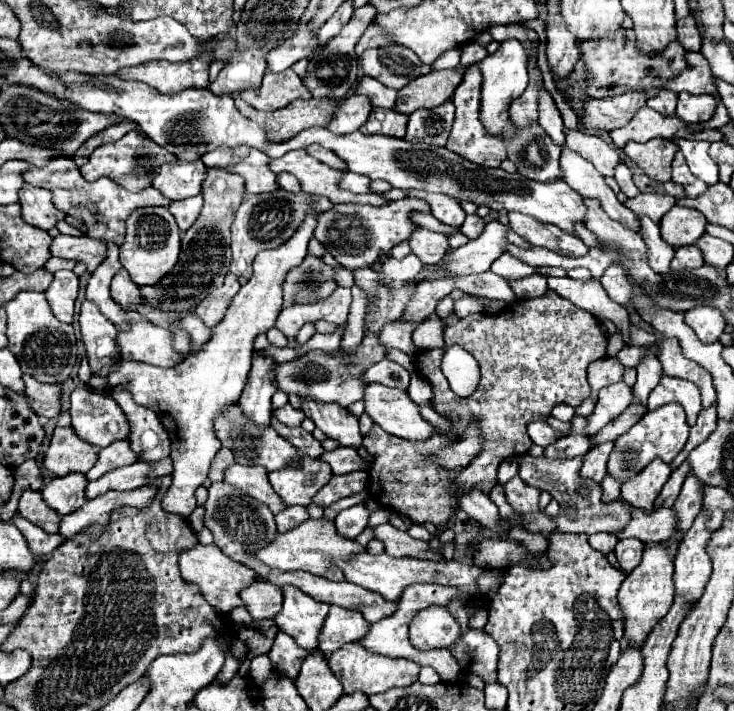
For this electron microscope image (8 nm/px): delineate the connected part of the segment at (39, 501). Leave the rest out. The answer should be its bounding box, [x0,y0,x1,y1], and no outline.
[19,490,59,534]

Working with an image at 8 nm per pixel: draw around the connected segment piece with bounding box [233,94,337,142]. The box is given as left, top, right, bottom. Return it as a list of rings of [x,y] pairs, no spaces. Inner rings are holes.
[[[233,94],[237,110],[259,124],[265,126],[267,138],[271,142],[285,142],[291,136],[299,134],[311,126],[327,126],[337,110],[337,102],[331,98],[311,98],[311,100],[295,100],[285,108],[273,112],[261,112],[251,108],[241,100],[239,94]]]

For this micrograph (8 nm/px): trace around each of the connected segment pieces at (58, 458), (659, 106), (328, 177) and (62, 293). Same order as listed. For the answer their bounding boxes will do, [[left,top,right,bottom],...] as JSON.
[[43,428,97,476],[647,90,677,114],[271,150,391,206],[45,270,79,324]]

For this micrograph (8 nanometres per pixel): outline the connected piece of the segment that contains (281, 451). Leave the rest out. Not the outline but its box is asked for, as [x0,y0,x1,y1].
[215,402,301,472]

